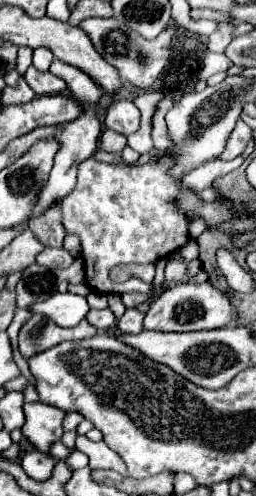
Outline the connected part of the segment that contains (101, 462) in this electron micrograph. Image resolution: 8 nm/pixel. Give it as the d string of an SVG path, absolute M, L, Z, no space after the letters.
M76 435L76 449L90 457L90 469L114 469L126 475L126 465L120 455L116 455L104 441L92 443L84 435Z

